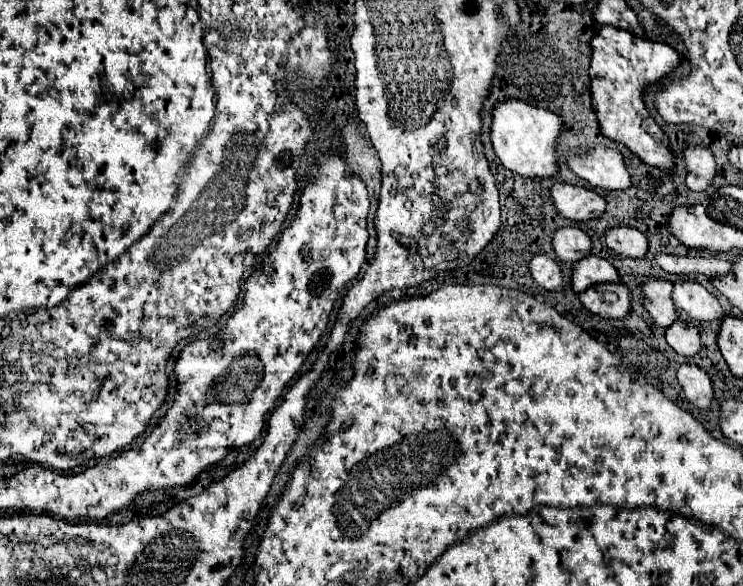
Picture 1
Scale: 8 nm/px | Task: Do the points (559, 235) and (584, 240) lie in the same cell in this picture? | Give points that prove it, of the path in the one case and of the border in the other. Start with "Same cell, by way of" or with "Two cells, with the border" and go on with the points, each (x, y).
Same cell, by way of (570, 232)

